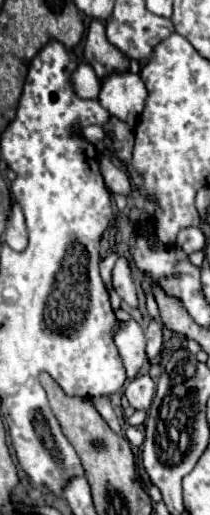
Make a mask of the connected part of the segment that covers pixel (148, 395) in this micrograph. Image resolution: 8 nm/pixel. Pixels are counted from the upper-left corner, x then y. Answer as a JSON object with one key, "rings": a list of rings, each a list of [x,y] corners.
{"rings":[[[139,375],[127,385],[125,395],[131,407],[147,411],[151,407],[151,399],[155,397],[155,383],[149,375]]]}

